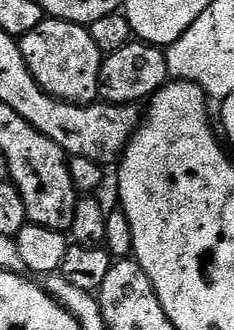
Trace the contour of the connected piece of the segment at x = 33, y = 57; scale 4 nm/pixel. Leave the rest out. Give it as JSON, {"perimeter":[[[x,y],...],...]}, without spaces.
{"perimeter":[[[46,17],[39,28],[27,32],[27,36],[19,39],[19,45],[31,76],[52,98],[74,104],[98,101],[99,68],[103,55],[99,48],[95,48],[95,40],[91,40],[86,27]]]}

